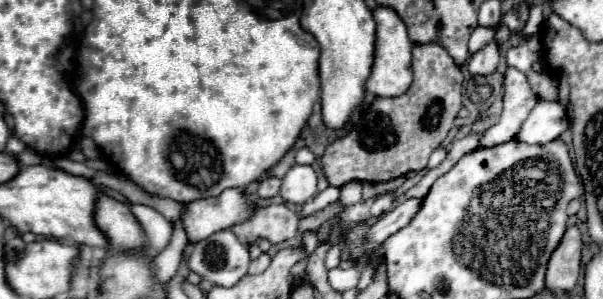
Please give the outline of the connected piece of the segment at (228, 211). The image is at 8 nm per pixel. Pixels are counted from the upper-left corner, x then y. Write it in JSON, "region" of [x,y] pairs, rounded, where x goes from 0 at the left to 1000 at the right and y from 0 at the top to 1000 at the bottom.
{"region":[[[395,629],[371,635],[358,662],[318,669],[305,682],[302,756],[312,789],[312,816],[342,803],[355,776],[375,769],[421,716],[421,689],[408,676],[408,656]]]}

